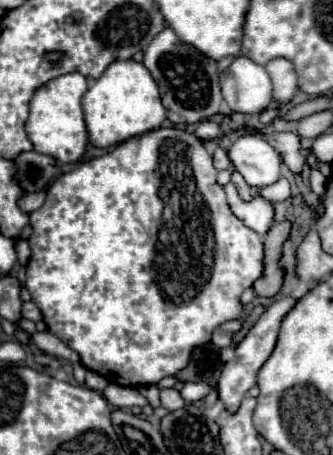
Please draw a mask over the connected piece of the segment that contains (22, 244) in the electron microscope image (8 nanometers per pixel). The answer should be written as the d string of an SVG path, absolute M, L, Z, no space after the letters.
M17 237L16 252L18 262L22 264L22 266L26 266L28 264L28 258L30 258L30 246L28 246L28 240L22 240L22 238Z

